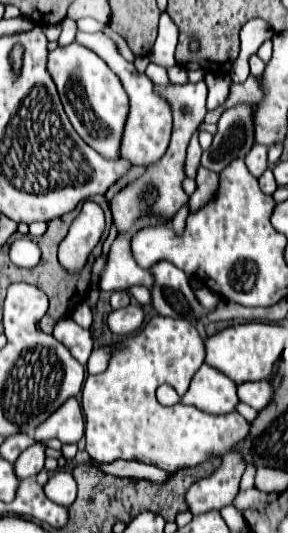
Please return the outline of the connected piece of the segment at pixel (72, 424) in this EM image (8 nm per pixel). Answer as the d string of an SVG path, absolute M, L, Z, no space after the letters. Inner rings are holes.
M70 399L60 407L60 411L52 413L48 421L44 421L34 431L36 441L60 439L62 443L80 443L84 439L84 417L76 399Z

